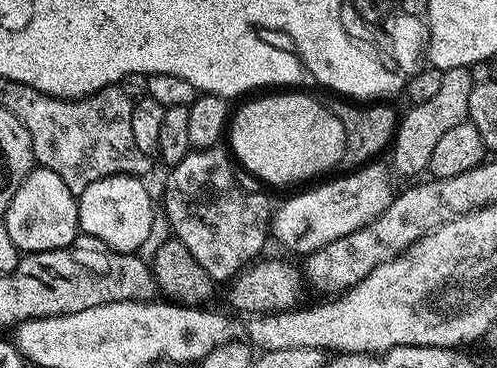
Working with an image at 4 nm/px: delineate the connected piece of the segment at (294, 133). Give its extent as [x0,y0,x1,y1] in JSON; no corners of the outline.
[230,93,344,187]

